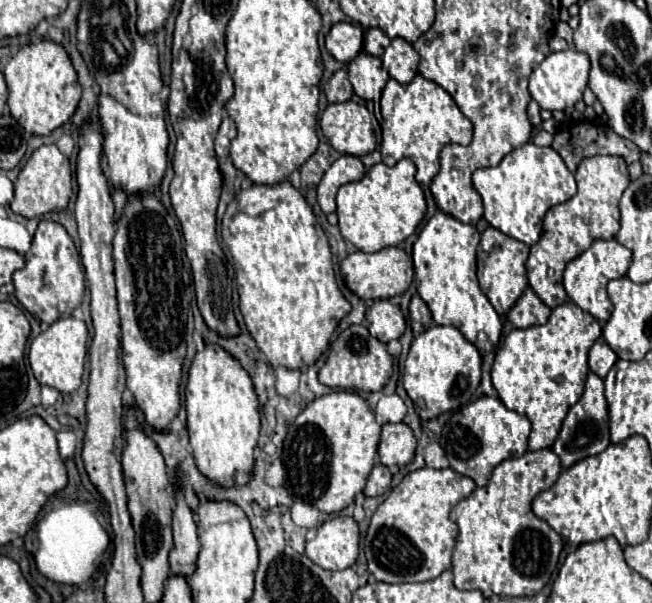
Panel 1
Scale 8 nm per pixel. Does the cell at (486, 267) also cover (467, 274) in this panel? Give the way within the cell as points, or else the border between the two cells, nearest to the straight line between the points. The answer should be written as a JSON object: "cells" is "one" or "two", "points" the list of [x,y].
{"cells":"two","points":[[480,234],[480,242],[476,251],[478,283],[483,294],[487,296],[493,308],[497,311],[497,314],[504,319]]}

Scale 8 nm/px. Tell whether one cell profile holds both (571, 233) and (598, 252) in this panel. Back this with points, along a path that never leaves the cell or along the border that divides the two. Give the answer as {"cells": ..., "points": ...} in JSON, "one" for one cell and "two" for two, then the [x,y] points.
{"cells":"two","points":[[568,299],[567,293],[563,288],[563,274],[567,264],[578,258],[585,250],[588,250],[589,246],[596,239],[612,240],[616,238]]}

